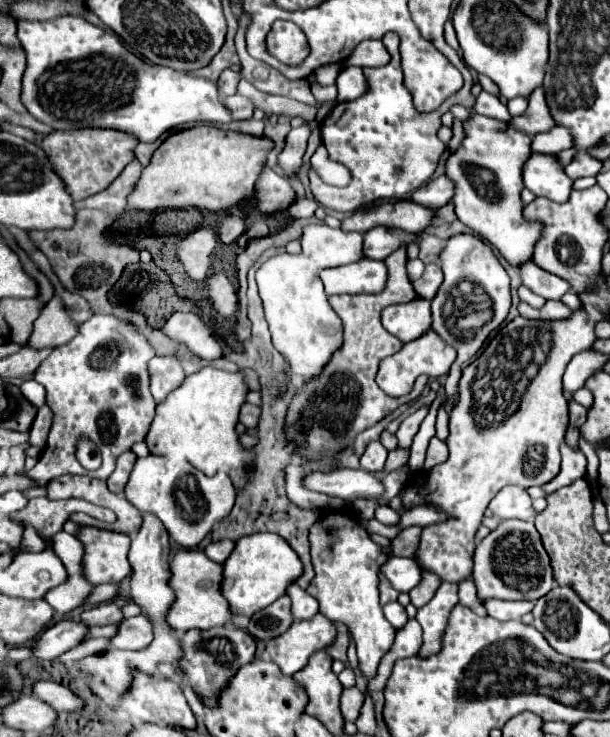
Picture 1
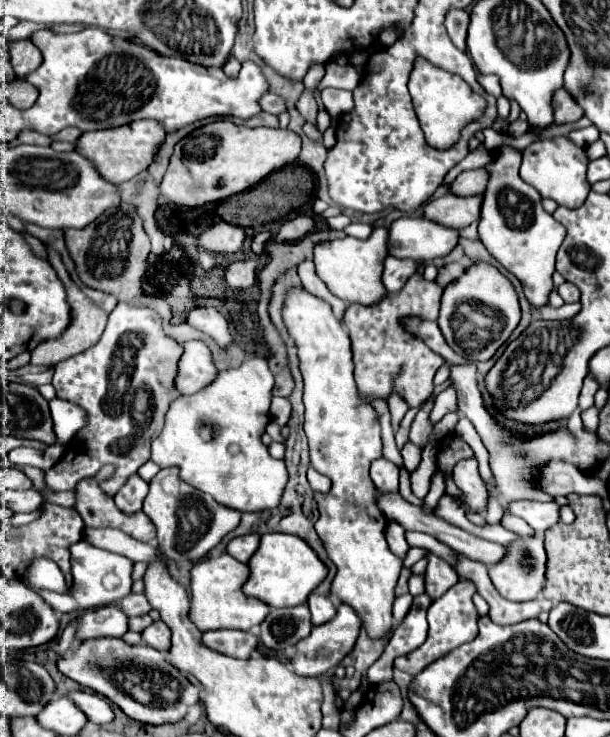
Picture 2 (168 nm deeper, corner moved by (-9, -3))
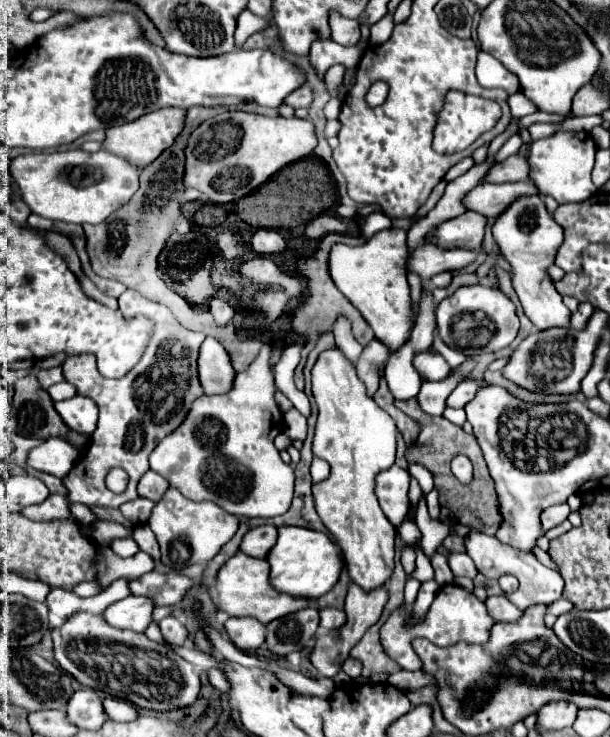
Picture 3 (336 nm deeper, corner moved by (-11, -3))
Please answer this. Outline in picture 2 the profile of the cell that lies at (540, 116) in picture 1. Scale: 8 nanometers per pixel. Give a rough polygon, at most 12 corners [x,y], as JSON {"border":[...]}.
{"border":[[569,91],[553,97],[555,123],[573,123],[583,117]]}

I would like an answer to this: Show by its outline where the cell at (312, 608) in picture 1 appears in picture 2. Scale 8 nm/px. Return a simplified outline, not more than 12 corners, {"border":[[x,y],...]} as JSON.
{"border":[[313,593],[309,603],[315,625],[335,617],[335,603]]}

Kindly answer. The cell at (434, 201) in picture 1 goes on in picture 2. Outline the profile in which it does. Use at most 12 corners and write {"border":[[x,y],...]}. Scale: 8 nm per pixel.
{"border":[[487,169],[463,171],[451,193],[469,197],[485,191]]}

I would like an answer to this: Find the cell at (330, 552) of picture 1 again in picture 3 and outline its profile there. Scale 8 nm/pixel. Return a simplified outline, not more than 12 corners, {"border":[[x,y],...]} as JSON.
{"border":[[353,363],[311,369],[319,409],[317,513],[363,591],[395,569],[375,475],[395,463],[395,421]]}

